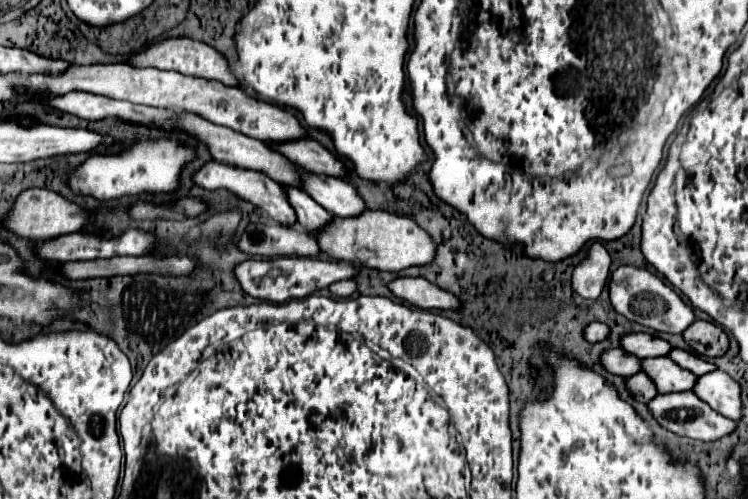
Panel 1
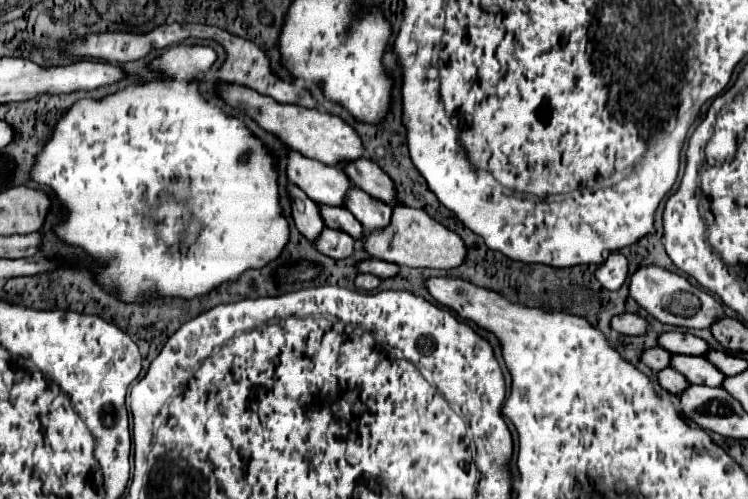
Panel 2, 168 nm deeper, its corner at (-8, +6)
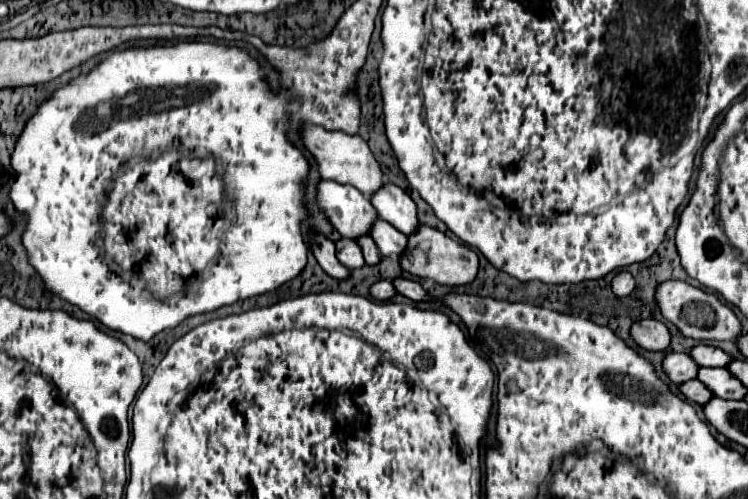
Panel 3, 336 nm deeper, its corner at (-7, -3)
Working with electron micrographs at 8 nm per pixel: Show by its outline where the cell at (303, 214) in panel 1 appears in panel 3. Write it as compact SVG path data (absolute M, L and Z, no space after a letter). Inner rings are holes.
M361 235L361 237L357 237L357 243L359 243L361 251L363 251L365 263L369 263L369 265L379 263L379 253L377 253L377 247L375 247L375 243L373 243L373 239L371 239L369 235Z

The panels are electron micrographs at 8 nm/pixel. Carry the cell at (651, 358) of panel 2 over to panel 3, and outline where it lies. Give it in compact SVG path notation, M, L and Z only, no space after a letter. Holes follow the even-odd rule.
M667 353L663 357L663 371L665 375L675 383L683 383L683 381L689 381L689 379L695 379L697 377L697 369L699 365L687 355L687 353Z

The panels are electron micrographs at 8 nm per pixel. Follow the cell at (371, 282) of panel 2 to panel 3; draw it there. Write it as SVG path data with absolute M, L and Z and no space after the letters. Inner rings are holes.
M377 281L377 283L373 283L373 285L371 285L369 293L371 293L371 297L373 297L373 299L387 301L387 299L391 299L391 297L395 295L395 289L393 289L391 281Z

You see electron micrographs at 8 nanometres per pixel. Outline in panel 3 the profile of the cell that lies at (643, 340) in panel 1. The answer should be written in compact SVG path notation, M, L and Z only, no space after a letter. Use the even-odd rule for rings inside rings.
M697 345L689 351L689 355L701 367L725 367L731 361L731 357L725 351L709 345Z

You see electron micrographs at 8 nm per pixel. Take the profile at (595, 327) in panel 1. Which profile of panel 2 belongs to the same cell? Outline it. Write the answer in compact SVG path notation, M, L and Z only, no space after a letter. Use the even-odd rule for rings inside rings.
M620 314L612 318L612 330L628 336L642 336L646 334L648 320L638 314Z

